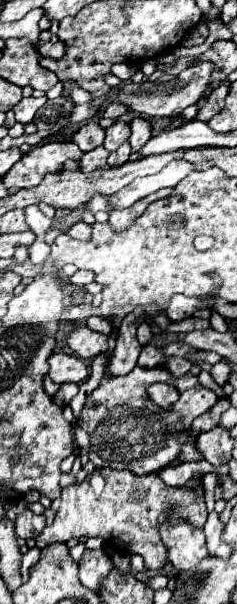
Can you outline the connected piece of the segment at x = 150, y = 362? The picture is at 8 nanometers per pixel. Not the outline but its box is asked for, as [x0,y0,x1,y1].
[139,344,167,368]

